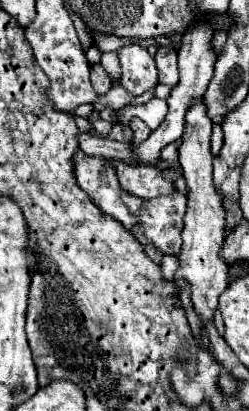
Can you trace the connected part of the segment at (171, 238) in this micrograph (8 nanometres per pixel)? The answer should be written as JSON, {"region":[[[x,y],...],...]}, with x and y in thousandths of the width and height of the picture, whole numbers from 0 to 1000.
{"region":[[[699,460],[683,474],[643,474],[570,494],[554,518],[570,562],[651,616],[723,616],[739,513],[747,474],[715,460]]]}

